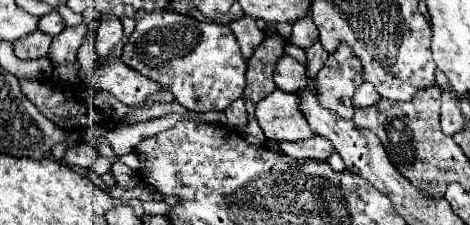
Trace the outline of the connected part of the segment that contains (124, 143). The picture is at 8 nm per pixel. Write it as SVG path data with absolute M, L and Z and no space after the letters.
M195 111L169 113L169 115L163 115L159 119L151 119L145 123L137 123L137 125L123 125L123 127L115 127L115 129L89 129L85 135L81 135L79 141L91 145L91 141L103 139L111 145L115 155L125 155L125 153L133 153L139 141L175 127L181 119L189 119L189 121L197 119L199 121L201 115L203 113L195 113Z

